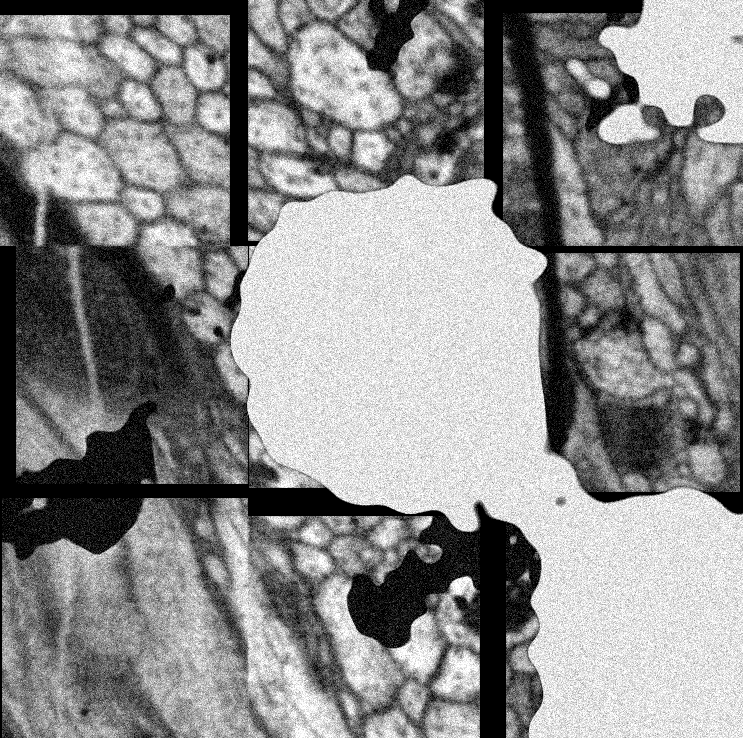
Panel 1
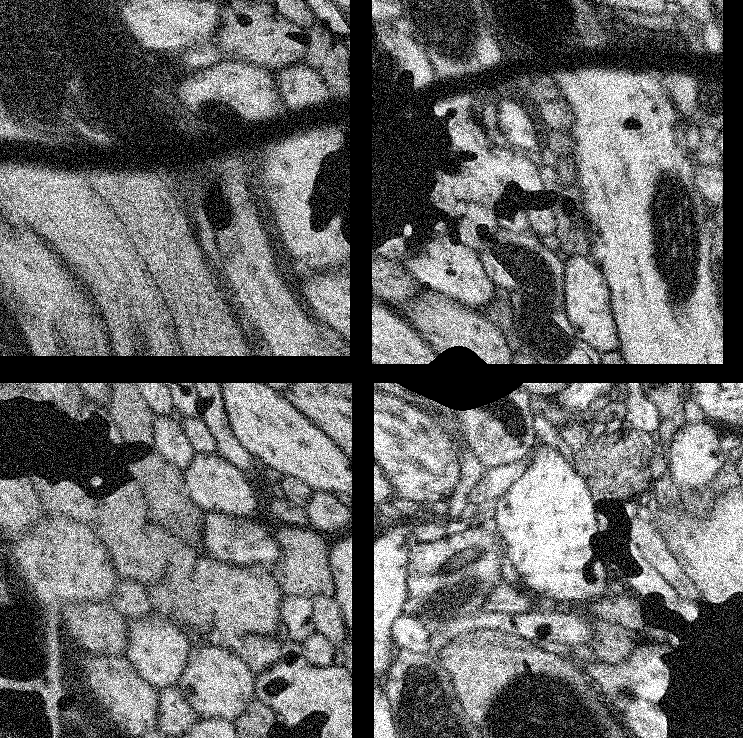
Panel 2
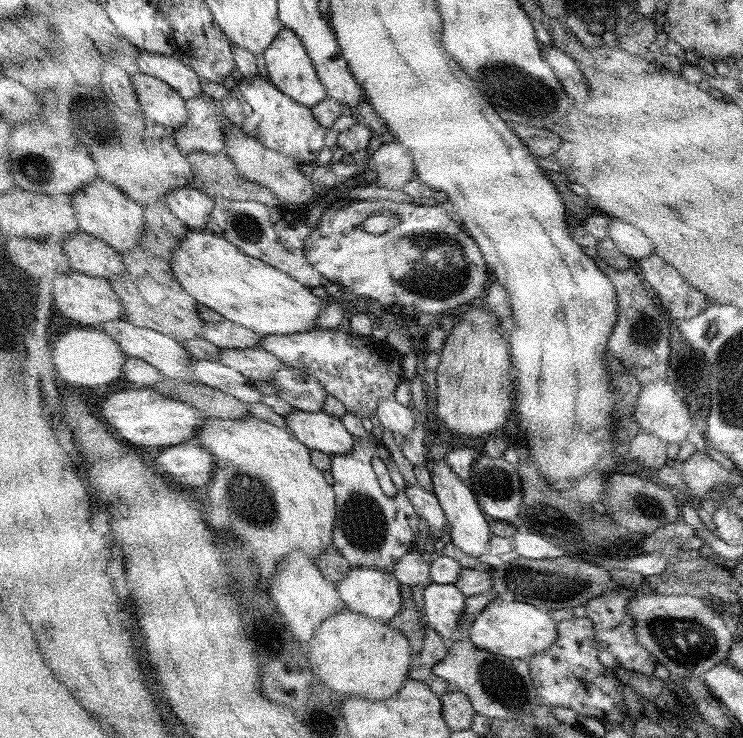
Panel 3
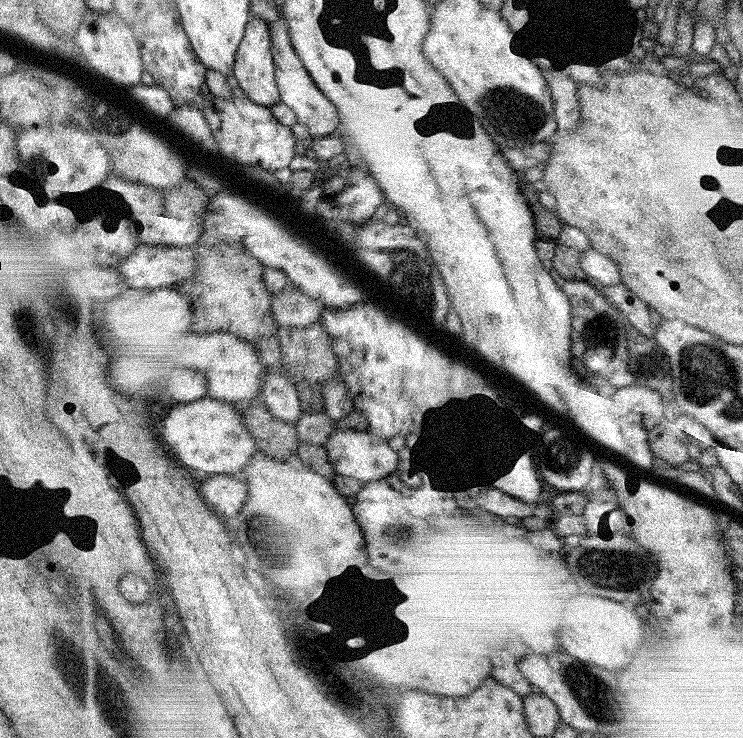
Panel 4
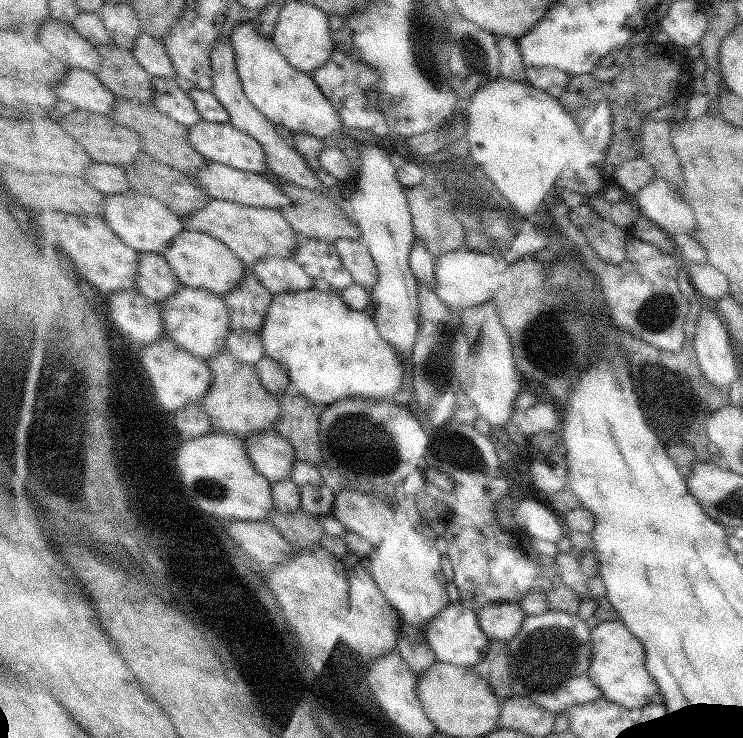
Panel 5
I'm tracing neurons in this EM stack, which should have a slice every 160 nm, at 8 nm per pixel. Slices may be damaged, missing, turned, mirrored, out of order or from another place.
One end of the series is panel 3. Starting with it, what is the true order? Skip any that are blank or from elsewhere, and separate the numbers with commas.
3, 4, 5, 2, 1

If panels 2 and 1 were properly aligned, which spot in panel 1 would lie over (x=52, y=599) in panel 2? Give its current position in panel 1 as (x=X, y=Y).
(x=40, y=187)

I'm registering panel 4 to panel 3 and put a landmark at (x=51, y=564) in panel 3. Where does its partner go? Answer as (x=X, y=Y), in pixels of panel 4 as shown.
(x=116, y=572)

